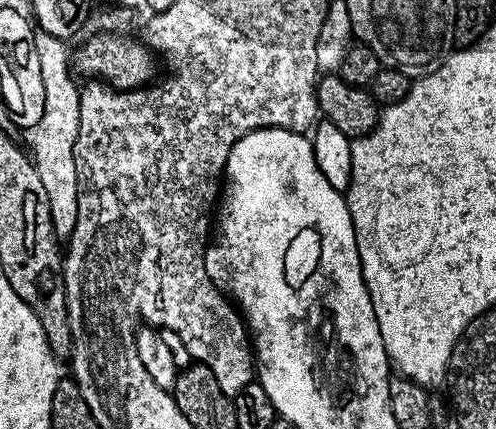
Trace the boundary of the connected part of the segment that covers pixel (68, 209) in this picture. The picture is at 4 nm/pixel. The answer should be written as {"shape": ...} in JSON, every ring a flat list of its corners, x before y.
{"shape":[[37,30,36,48,38,65,42,68,42,89,46,93,46,101,42,117,33,127,27,128,26,145,30,150,30,158,38,169,38,177,42,177,42,189,46,189,46,197,50,201,50,217,56,234,60,237,71,237,78,221,78,173,74,149,80,124,81,88,72,68,73,52,65,40]]}

